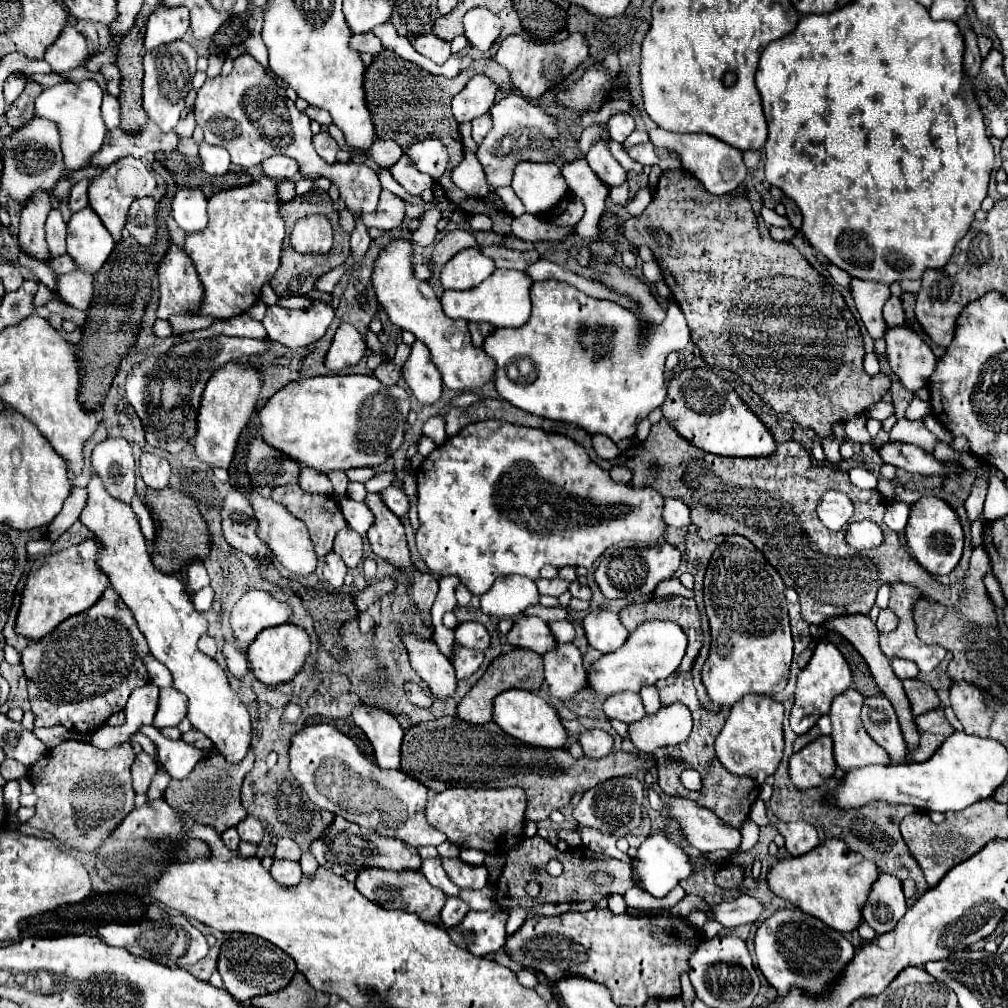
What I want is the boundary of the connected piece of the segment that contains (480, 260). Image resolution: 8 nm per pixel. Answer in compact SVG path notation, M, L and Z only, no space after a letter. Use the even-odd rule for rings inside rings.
M466 248L446 262L440 272L440 284L444 290L470 290L484 282L494 268L494 260L484 256L478 248Z

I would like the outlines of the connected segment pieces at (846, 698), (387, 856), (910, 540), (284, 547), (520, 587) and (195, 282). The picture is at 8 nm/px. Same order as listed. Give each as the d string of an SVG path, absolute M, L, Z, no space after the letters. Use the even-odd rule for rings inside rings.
M846 690L844 694L836 696L834 702L832 702L830 718L832 718L834 760L836 760L838 768L842 768L844 772L860 768L860 766L868 766L868 764L880 764L880 766L888 766L890 764L890 756L874 740L870 740L870 736L862 728L862 720L860 720L862 702L864 702L864 696L858 690Z
M334 816L334 822L326 828L322 838L312 842L310 850L316 856L320 866L330 868L334 874L340 874L340 876L346 870L358 872L358 870L370 868L370 866L388 868L388 870L420 870L420 866L422 866L422 858L418 856L418 850L404 846L396 838L382 838L378 834L372 834L370 830L364 830L358 824L354 824L342 816Z
M922 496L916 504L910 506L910 518L904 534L912 556L930 574L950 574L962 556L964 536L960 518L944 500L936 496Z
M250 492L248 496L248 502L250 506L254 508L254 516L258 520L258 526L256 526L256 534L258 538L272 550L272 554L276 556L276 560L286 566L292 574L312 574L316 570L316 564L318 564L318 558L314 554L314 546L310 544L310 536L308 536L308 530L304 526L302 520L294 518L286 506L274 502L272 498L264 498L256 492Z
M500 576L492 588L480 596L480 610L488 616L514 618L528 606L538 604L536 582L522 576Z
M174 242L158 264L160 306L156 318L170 318L172 314L190 314L202 302L202 286L190 256Z

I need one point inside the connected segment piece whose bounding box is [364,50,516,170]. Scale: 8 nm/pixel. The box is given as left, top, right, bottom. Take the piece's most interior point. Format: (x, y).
(407, 103)

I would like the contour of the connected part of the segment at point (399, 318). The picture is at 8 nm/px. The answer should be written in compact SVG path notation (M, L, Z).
M394 240L376 260L376 268L372 272L372 284L378 296L378 302L384 306L392 324L402 330L410 330L418 340L422 340L432 354L438 370L442 372L444 386L466 392L478 388L494 378L494 362L482 352L482 348L474 348L470 342L470 332L464 320L450 320L442 314L440 300L428 282L420 282L412 270L412 244L408 240Z

